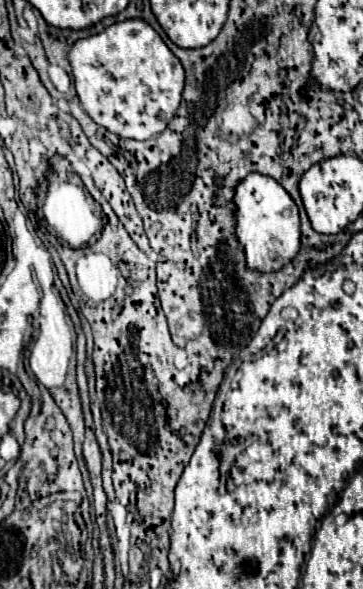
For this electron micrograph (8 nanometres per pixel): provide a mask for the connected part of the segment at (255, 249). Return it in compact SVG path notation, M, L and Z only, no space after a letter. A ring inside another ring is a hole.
M249 174L235 188L237 238L245 246L247 266L259 272L283 268L299 252L299 210L285 188L269 176Z

